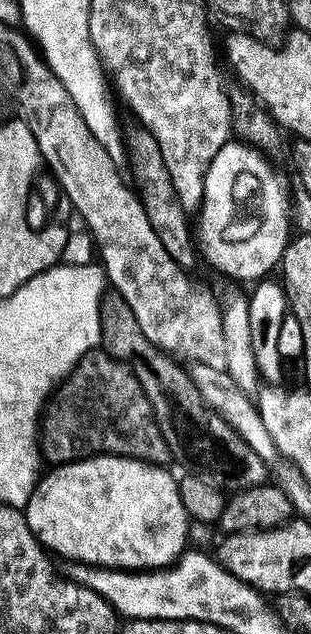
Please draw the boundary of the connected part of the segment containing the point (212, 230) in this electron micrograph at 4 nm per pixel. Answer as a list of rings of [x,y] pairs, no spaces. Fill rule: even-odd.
[[[230,139],[226,141],[225,146],[219,151],[219,155],[215,155],[215,159],[211,159],[211,167],[207,167],[207,175],[205,176],[205,182],[203,183],[203,199],[201,200],[201,207],[199,210],[199,216],[201,216],[201,222],[196,222],[195,229],[199,234],[199,249],[205,257],[218,269],[221,273],[226,273],[229,277],[234,277],[237,281],[249,281],[248,283],[256,283],[262,279],[268,278],[269,273],[278,268],[281,264],[281,256],[283,251],[287,247],[291,236],[291,230],[289,230],[289,197],[285,194],[285,185],[281,182],[279,174],[273,170],[273,165],[268,161],[266,154],[262,150],[254,149],[252,145],[245,144],[240,139]]]

